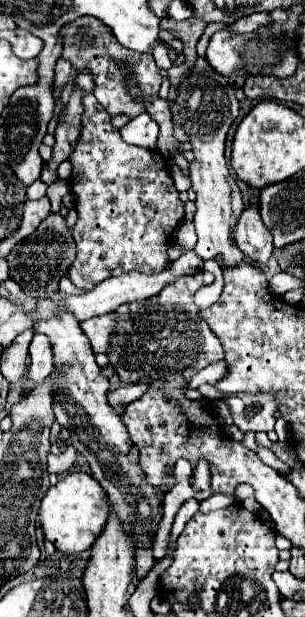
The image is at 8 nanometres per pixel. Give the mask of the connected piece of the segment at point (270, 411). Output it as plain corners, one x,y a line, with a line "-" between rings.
203,384
198,388
201,395
211,401
222,400
230,406
234,424
242,432
270,432
274,428
274,412
278,410
278,400
274,400
274,392
258,392
258,394
240,393
222,396
214,386

